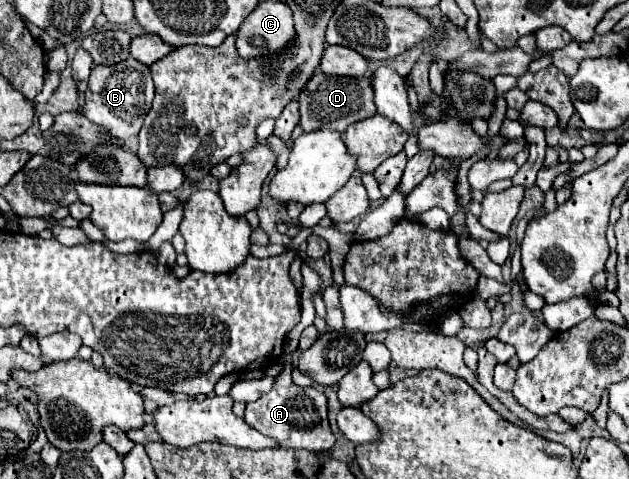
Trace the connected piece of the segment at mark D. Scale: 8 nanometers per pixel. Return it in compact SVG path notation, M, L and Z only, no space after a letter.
M315 72L315 76L309 80L305 90L299 96L299 108L301 108L301 126L305 132L319 130L319 128L331 128L337 132L345 132L349 124L369 118L377 112L373 104L373 90L367 78L349 78L349 76L327 76L323 72Z

